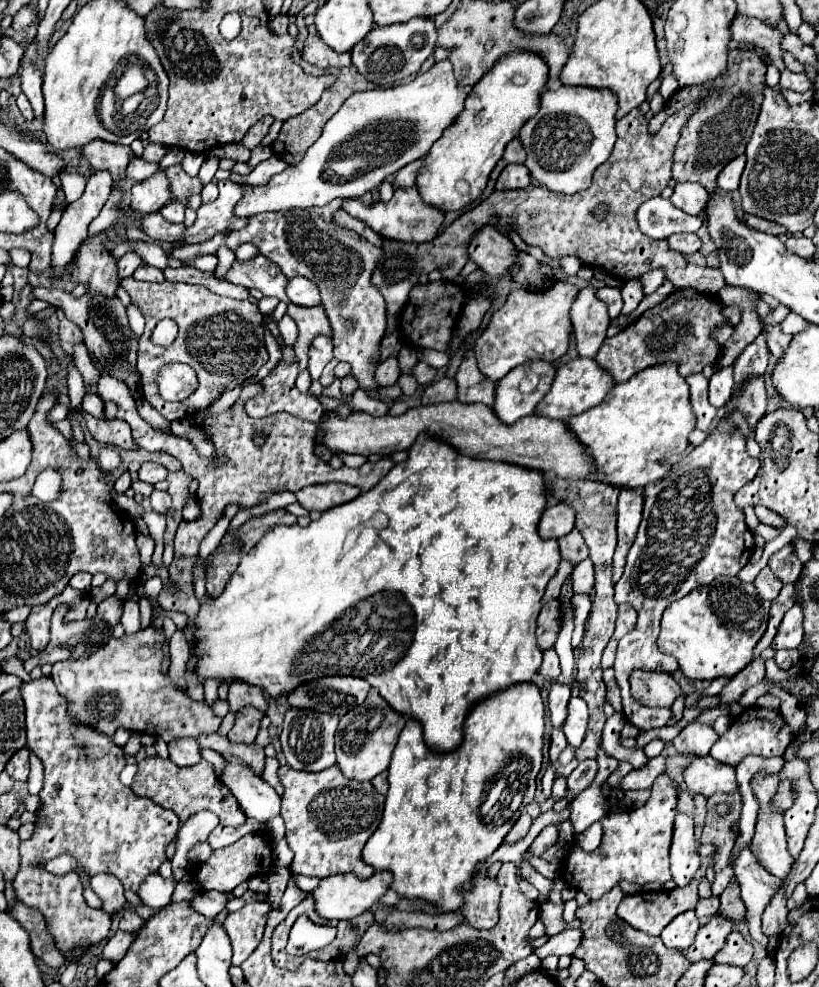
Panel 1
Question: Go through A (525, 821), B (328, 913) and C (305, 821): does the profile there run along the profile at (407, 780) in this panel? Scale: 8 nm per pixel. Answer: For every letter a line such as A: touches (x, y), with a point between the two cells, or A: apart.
A: touches (513, 825)
B: touches (387, 872)
C: touches (370, 836)

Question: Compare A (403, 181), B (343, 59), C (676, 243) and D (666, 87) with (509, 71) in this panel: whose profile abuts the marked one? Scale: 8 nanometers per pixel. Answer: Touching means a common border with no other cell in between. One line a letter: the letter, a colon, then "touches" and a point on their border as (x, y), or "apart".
A: touches (418, 171)
B: apart
C: apart
D: apart

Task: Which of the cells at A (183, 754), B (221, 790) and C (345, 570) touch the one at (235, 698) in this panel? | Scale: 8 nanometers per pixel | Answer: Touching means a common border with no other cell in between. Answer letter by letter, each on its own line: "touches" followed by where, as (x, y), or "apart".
A: apart
B: apart
C: touches (251, 685)

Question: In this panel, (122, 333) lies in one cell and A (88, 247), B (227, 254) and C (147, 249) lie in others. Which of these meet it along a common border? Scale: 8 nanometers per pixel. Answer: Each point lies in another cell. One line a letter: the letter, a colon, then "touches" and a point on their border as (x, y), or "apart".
A: touches (102, 293)
B: apart
C: apart

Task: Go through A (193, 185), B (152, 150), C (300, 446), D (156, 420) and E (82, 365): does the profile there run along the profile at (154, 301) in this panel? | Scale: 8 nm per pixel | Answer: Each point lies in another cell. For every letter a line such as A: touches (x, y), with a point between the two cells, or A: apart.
A: apart
B: apart
C: touches (196, 412)
D: touches (151, 405)
E: apart

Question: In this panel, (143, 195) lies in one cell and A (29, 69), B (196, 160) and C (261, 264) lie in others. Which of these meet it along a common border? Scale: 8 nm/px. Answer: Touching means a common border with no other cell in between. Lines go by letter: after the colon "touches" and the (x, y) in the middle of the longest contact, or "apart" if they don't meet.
A: apart
B: apart
C: apart

